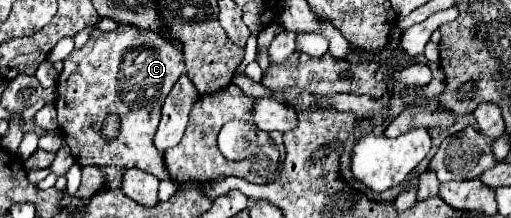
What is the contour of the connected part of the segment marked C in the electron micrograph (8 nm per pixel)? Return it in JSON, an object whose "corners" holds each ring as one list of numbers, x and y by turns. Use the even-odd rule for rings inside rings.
{"corners":[[118,24,112,32,94,28,86,46,72,50,64,58,64,70,58,76,58,98,54,106,74,160,82,166,140,168,158,180,168,180,170,174,160,150,154,146,154,134,164,98,180,74,184,74,180,46,164,36,160,38,158,32,128,24],[110,114,118,116,120,130,116,138,106,140,102,126]]}

